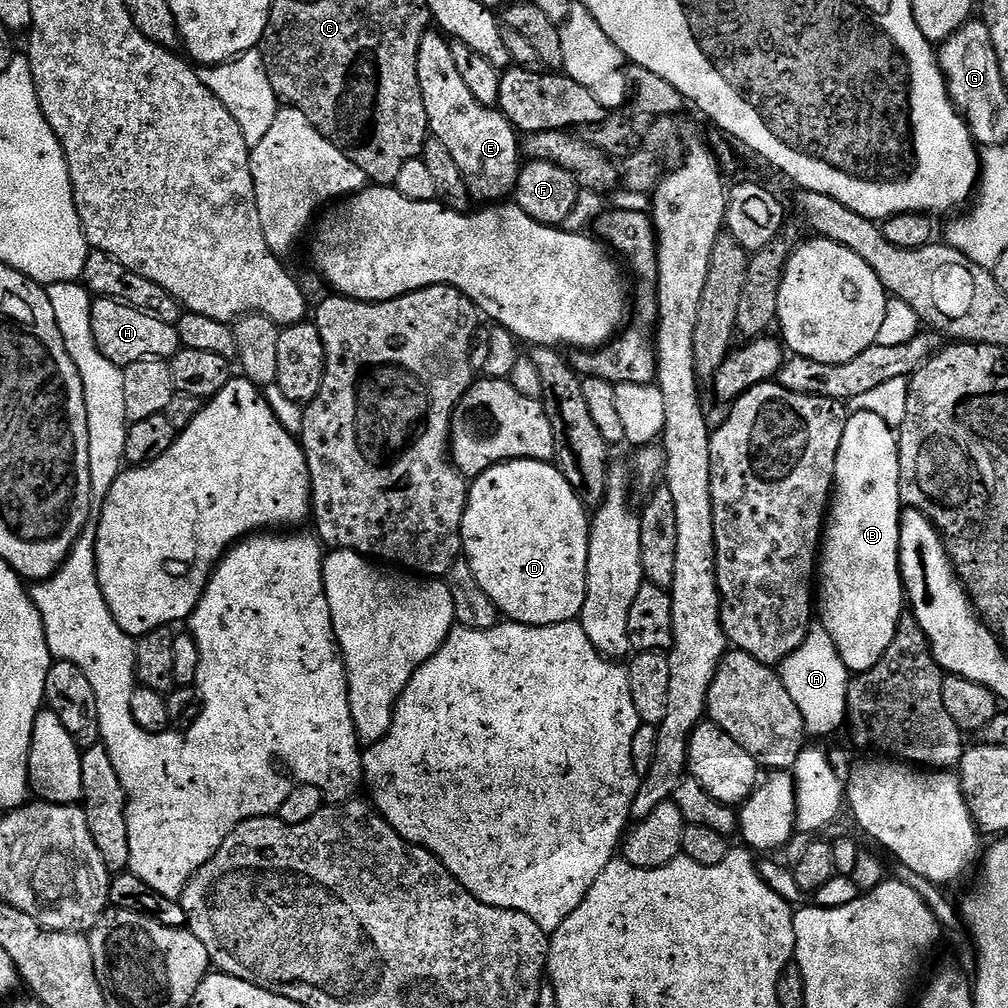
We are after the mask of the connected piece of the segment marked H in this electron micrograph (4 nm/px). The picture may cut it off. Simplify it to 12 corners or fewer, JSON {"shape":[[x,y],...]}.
{"shape":[[96,298],[94,342],[110,362],[180,351],[175,324]]}

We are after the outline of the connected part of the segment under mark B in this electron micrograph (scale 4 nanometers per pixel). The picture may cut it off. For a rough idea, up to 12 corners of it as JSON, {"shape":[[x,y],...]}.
{"shape":[[849,415],[818,553],[818,620],[852,674],[894,641],[899,442]]}

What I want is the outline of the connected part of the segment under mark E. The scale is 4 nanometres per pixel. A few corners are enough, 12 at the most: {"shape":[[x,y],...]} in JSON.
{"shape":[[430,30],[418,46],[428,131],[473,201],[507,201],[521,137],[482,106]]}

